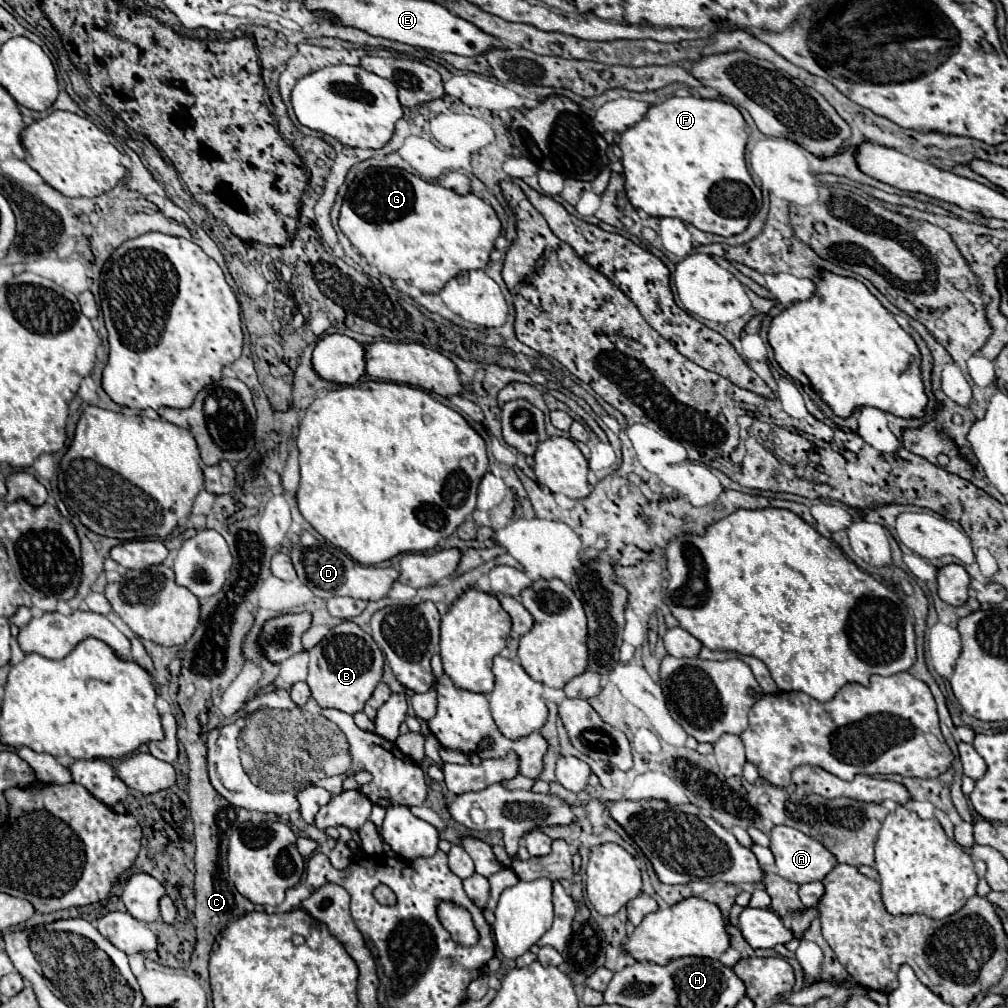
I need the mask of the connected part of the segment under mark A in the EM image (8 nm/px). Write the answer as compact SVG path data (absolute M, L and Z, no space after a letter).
M778 825L778 827L772 829L772 833L770 833L770 851L774 853L774 859L776 859L776 869L778 869L776 873L782 879L798 883L798 885L810 883L810 881L822 881L836 867L834 855L824 845L820 845L812 837L804 835L802 831L786 827L786 825Z

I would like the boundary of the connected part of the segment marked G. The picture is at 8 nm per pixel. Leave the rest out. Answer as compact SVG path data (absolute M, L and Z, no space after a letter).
M368 169L358 173L348 185L348 193L340 209L340 229L366 257L368 265L376 267L390 279L404 279L408 285L414 285L424 293L438 293L448 279L464 271L484 269L490 261L494 241L502 231L494 209L474 193L458 195L452 189L428 183L402 169Z

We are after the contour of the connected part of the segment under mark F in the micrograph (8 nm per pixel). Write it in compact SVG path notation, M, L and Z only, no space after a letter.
M668 97L660 105L652 105L646 117L622 133L618 147L622 149L622 165L626 179L626 195L636 209L652 217L678 217L692 223L700 231L732 237L742 233L756 211L762 207L760 187L754 185L746 169L746 123L740 111L726 101L698 97Z

